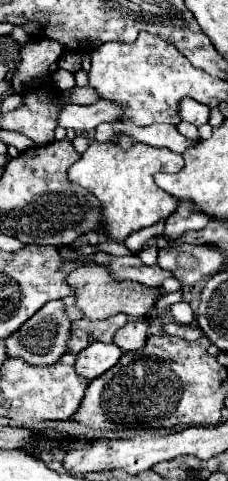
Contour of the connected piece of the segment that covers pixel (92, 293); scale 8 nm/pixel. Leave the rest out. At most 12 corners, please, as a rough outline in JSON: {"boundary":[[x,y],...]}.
{"boundary":[[85,265],[67,277],[87,319],[145,317],[159,289]]}

